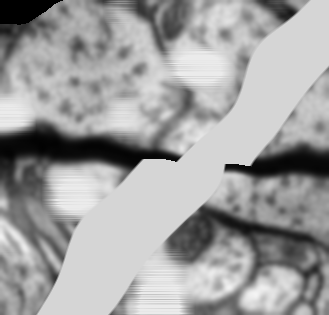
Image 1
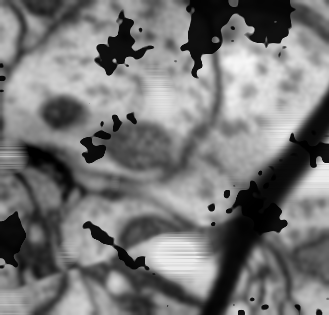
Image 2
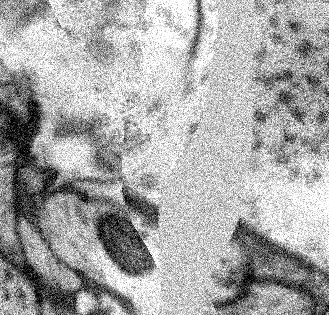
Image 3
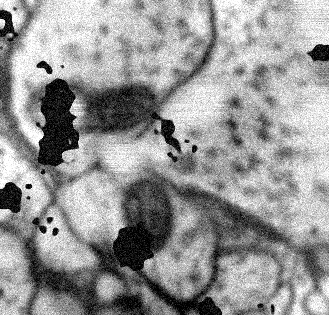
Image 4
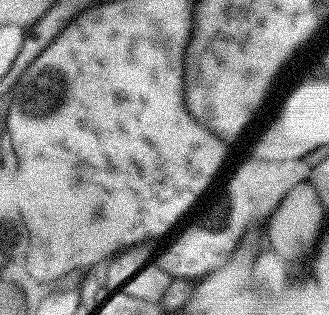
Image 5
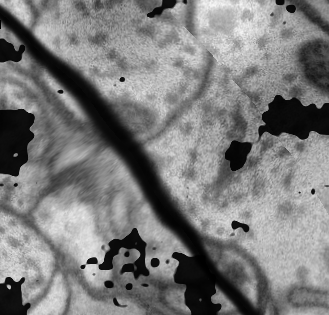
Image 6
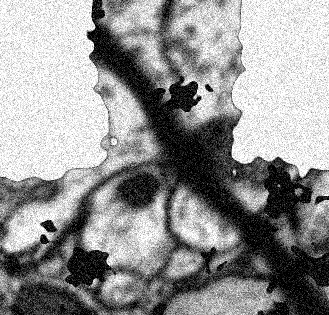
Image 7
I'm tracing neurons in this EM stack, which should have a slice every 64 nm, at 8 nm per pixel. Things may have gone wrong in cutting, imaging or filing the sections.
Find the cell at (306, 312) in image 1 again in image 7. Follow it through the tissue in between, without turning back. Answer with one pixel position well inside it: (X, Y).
(118, 290)

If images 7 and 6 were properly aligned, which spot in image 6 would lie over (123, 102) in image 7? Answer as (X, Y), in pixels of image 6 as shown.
(265, 187)

